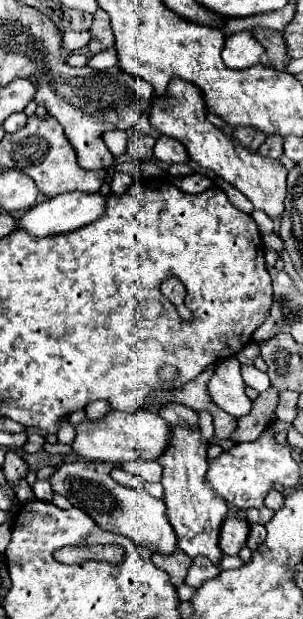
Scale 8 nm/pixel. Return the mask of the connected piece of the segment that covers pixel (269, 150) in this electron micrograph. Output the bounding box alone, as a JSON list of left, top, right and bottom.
[258,137,282,159]

